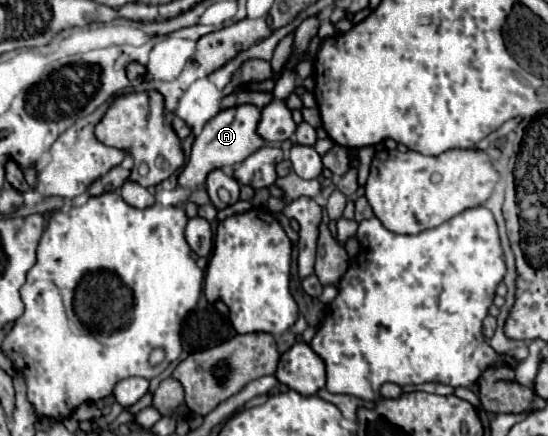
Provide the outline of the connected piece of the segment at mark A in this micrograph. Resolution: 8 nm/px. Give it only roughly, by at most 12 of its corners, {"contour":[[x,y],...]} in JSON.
{"contour":[[255,105],[219,111],[177,177],[197,189],[213,169],[241,163],[265,141]]}

